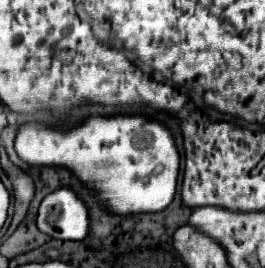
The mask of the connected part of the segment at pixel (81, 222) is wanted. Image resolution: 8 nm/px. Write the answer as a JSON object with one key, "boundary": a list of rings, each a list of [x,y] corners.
{"boundary":[[[60,188],[42,200],[36,224],[52,238],[82,240],[88,234],[86,206],[70,188]]]}

